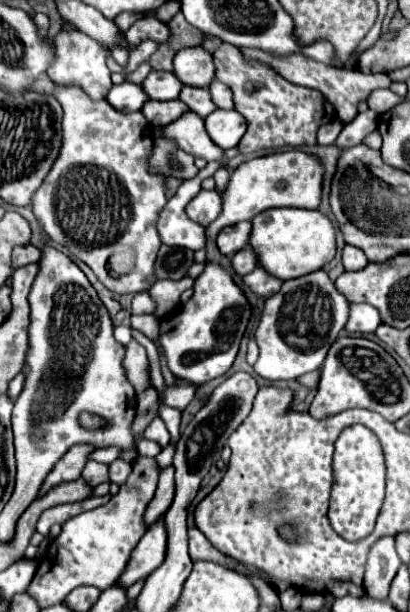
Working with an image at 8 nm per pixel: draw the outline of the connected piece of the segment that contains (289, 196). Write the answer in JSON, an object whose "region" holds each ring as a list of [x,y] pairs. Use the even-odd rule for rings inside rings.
{"region":[[[285,151],[255,157],[247,163],[241,163],[229,177],[227,187],[221,191],[223,211],[221,215],[205,229],[205,237],[213,239],[217,233],[241,221],[251,221],[257,213],[273,207],[299,207],[299,209],[317,209],[321,199],[321,181],[323,167],[315,155],[303,151]]]}

